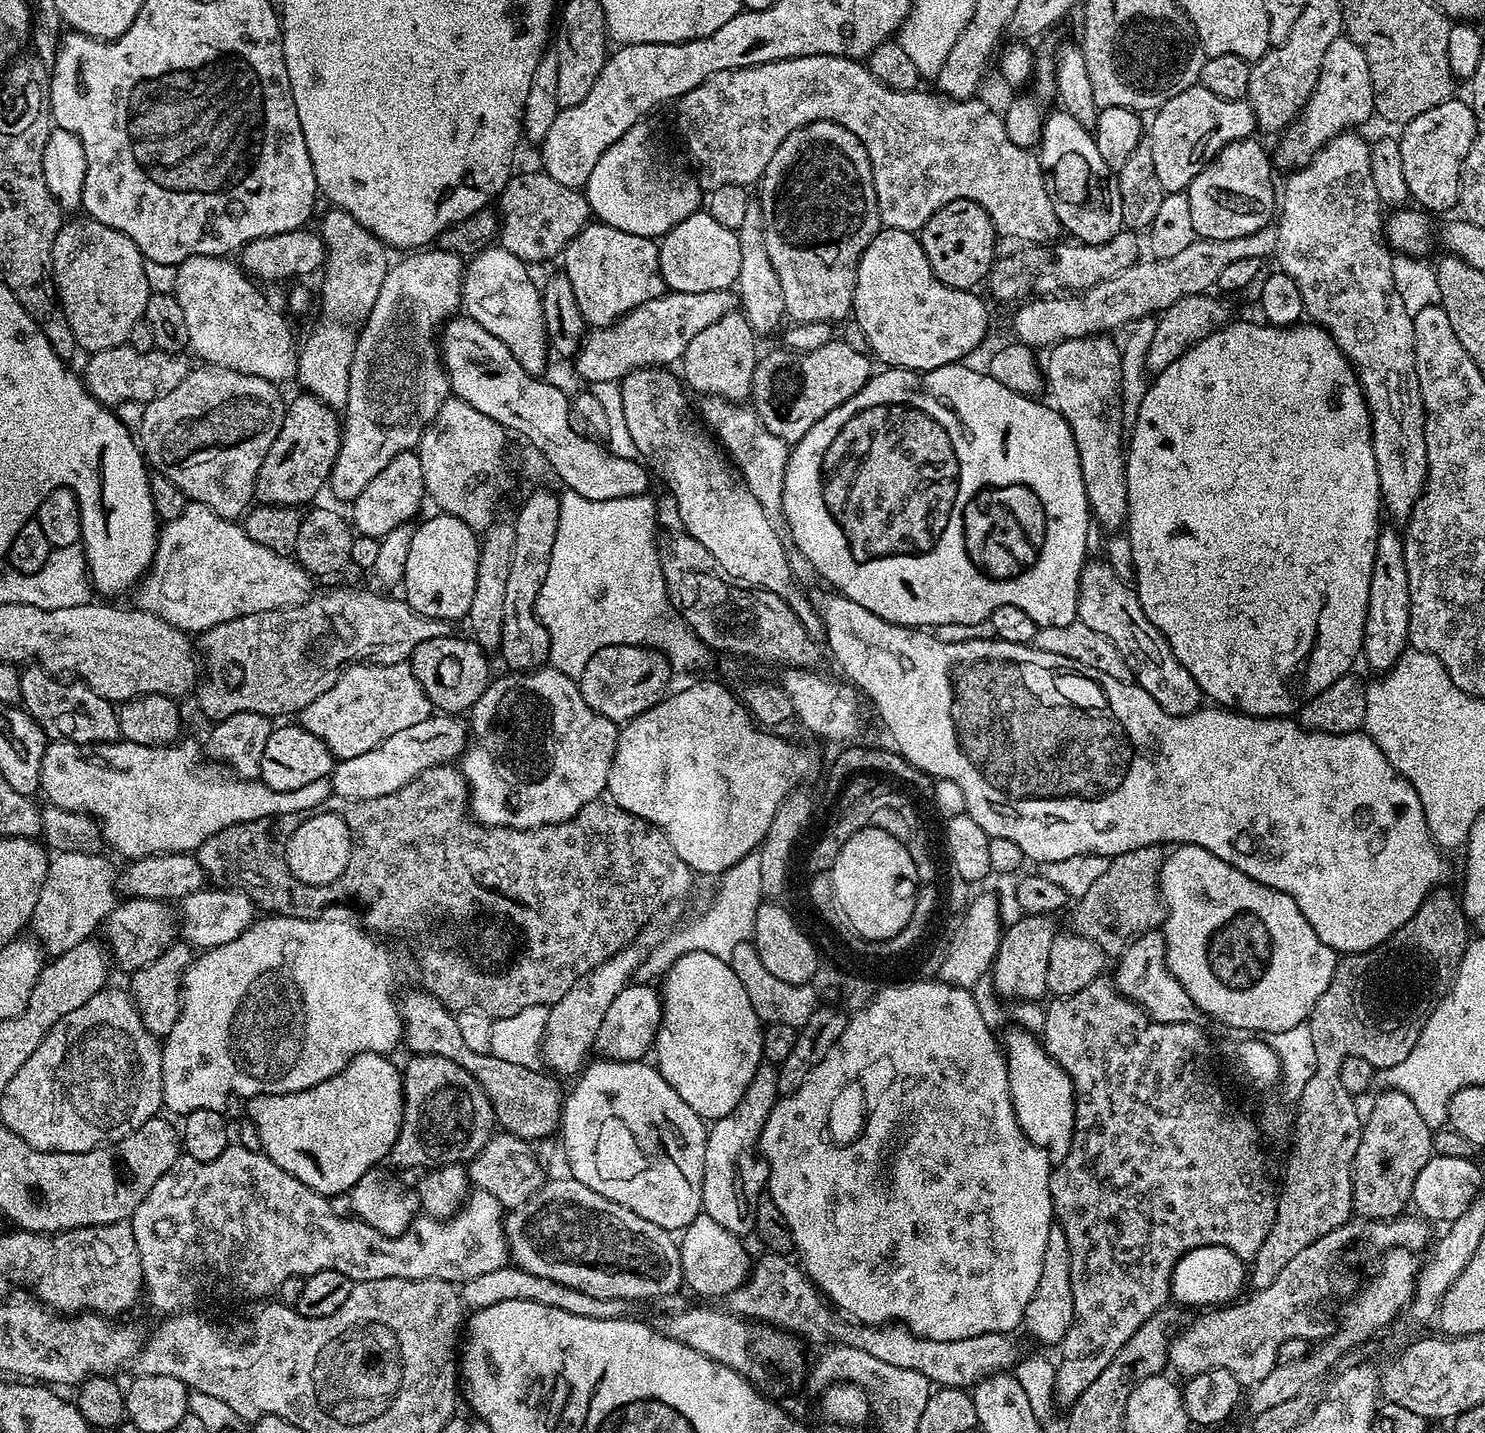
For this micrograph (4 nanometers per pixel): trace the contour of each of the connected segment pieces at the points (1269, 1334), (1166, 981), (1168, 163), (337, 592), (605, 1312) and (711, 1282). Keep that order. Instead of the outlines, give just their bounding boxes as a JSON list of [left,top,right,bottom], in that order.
[[1167,1214,1431,1386],[1114,930,1205,1026],[1150,83,1257,193],[194,588,454,722],[462,1266,630,1320],[678,1210,750,1298]]

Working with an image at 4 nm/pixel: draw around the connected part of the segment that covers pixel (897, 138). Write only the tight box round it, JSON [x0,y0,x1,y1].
[675,55,1062,242]

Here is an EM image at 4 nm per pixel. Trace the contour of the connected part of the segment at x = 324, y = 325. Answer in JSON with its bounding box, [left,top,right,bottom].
[295,207,390,410]

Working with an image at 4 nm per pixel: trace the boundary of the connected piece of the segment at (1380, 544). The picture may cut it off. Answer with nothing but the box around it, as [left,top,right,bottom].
[1364,526,1410,674]

